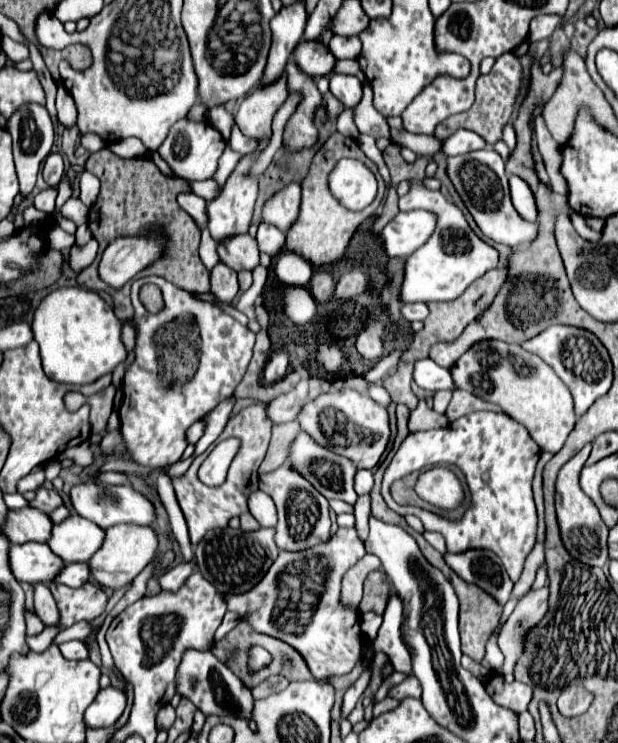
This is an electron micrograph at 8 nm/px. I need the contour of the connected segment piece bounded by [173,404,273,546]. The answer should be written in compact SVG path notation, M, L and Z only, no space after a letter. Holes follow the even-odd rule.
M251 404L251 406L243 408L239 414L229 418L223 434L203 454L193 460L189 470L183 476L173 478L173 488L175 488L175 494L177 494L177 502L179 502L179 506L181 506L183 514L185 514L193 546L199 544L199 540L205 536L205 532L209 532L213 528L225 528L233 516L241 516L241 514L249 512L247 498L249 498L249 494L259 490L257 470L259 470L259 466L261 466L263 458L265 458L265 452L267 452L267 444L269 444L269 438L271 438L271 426L273 424L267 418L265 404ZM225 438L239 438L239 442L241 442L239 452L235 454L233 462L231 462L227 480L217 488L205 486L197 478L197 470L210 454L210 451Z

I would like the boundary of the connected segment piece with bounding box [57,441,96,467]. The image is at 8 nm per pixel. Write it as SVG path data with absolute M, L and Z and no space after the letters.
M84 441L77 446L69 447L57 456L59 461L63 461L66 458L71 459L75 464L83 467L92 466L96 462L89 441Z

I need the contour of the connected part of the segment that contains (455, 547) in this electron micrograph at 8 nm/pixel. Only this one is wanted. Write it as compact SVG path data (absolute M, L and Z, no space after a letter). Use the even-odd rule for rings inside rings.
M473 412L461 416L445 428L409 434L401 442L397 454L393 456L391 464L383 474L381 494L385 504L397 514L415 514L423 522L425 530L439 532L445 538L449 552L469 550L471 546L493 550L501 558L509 578L515 582L523 570L527 554L535 544L537 510L533 502L531 482L539 454L539 446L533 442L527 430L511 416L497 412ZM434 462L451 462L465 472L471 490L471 508L457 522L443 520L441 516L435 516L417 506L401 506L389 494L389 486L395 480L415 470L430 469Z

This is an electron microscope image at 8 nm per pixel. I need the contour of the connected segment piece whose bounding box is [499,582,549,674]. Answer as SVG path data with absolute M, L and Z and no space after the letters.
M513 584L513 594L511 598L517 598L517 606L513 610L513 614L509 616L509 620L503 626L501 632L501 652L505 656L503 662L503 674L511 674L513 666L519 658L519 654L523 654L523 636L529 628L533 628L543 614L547 612L547 590L533 590L527 584Z

